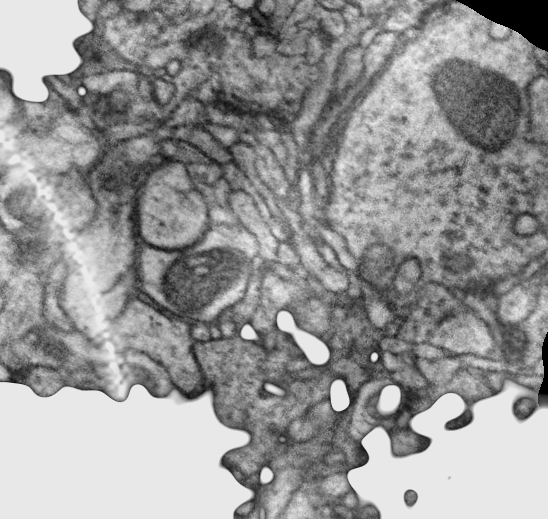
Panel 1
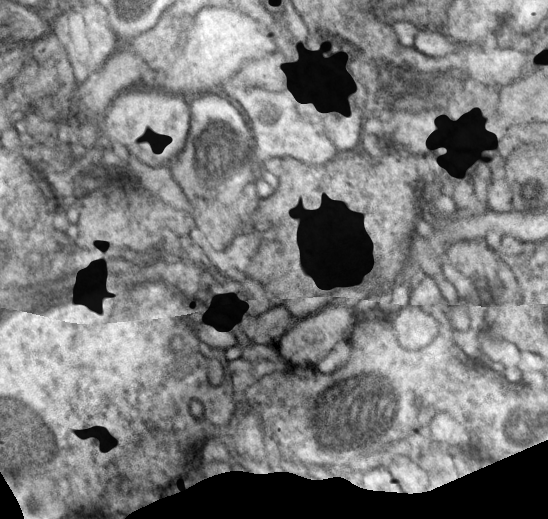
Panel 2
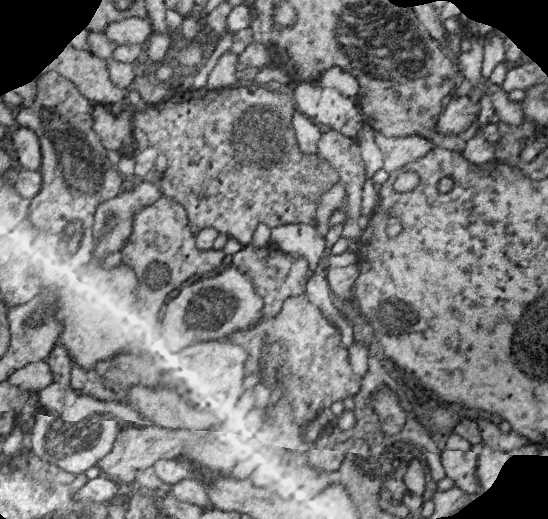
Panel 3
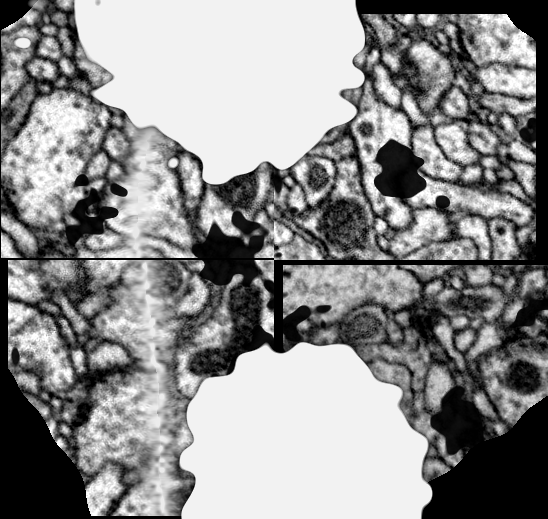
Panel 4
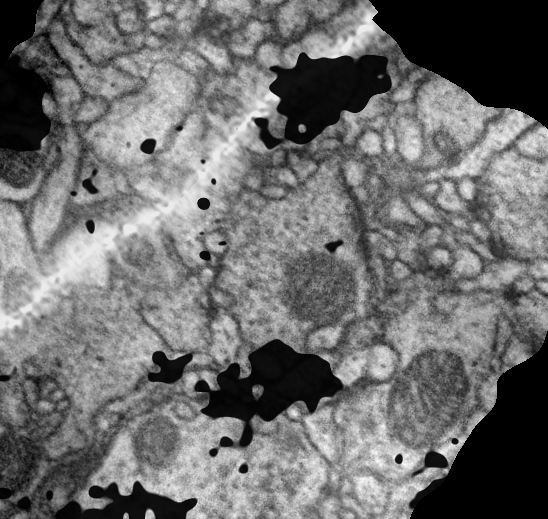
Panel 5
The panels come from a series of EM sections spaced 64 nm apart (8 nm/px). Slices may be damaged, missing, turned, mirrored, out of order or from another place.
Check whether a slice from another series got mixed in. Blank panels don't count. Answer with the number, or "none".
4

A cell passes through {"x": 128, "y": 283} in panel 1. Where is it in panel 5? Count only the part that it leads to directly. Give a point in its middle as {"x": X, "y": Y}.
{"x": 186, "y": 147}

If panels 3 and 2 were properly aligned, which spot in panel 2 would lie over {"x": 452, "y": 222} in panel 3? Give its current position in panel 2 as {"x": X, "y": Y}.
{"x": 160, "y": 399}

